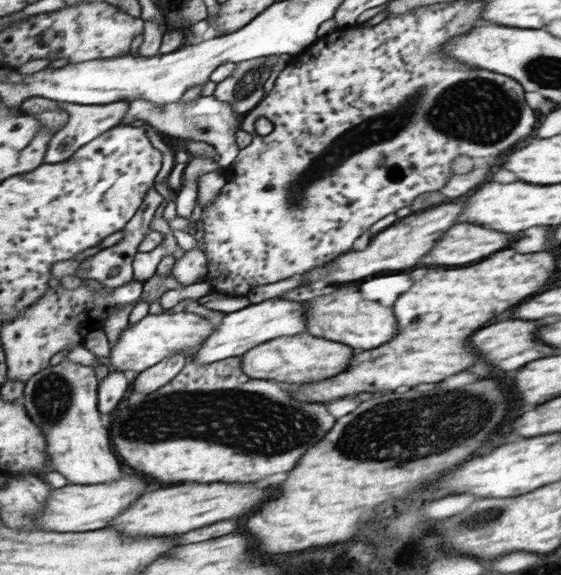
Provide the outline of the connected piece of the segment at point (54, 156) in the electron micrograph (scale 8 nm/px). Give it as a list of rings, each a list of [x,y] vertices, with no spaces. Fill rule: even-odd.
[[[116,101],[109,105],[87,105],[74,104],[74,102],[57,102],[63,109],[68,110],[69,120],[68,126],[60,132],[60,136],[56,134],[56,138],[50,144],[50,154],[46,156],[46,162],[50,164],[58,164],[64,160],[70,160],[80,148],[84,148],[86,144],[90,144],[94,138],[102,136],[104,132],[114,129],[122,124],[124,117],[128,115],[132,102]]]

